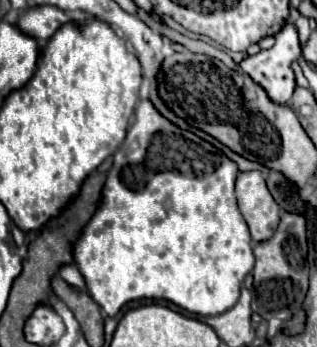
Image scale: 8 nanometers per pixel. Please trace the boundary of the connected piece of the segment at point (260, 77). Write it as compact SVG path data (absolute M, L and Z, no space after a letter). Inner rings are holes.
M285 25L277 35L275 35L275 45L267 51L259 51L253 57L245 57L239 65L243 69L245 75L249 75L259 87L265 89L265 93L269 95L269 99L277 105L289 105L293 91L297 87L297 79L295 79L295 71L291 69L293 61L301 55L301 45L299 45L299 37L297 37L297 29L295 25Z

